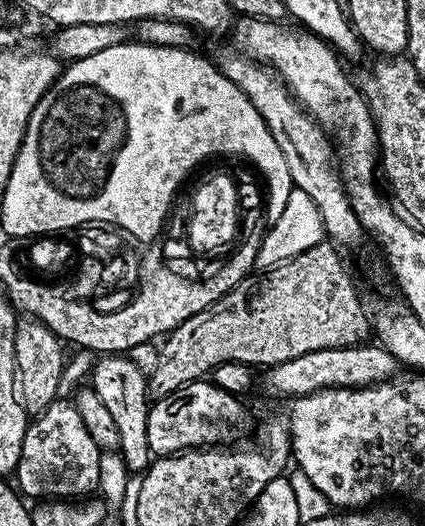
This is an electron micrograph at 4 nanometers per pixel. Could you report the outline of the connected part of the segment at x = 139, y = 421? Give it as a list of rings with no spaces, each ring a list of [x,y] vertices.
[[[102,357],[93,364],[92,386],[96,397],[104,401],[108,414],[113,418],[116,433],[120,433],[118,451],[126,462],[126,468],[132,473],[145,472],[152,462],[147,436],[148,415],[152,404],[148,394],[147,372],[140,370],[126,357]]]

